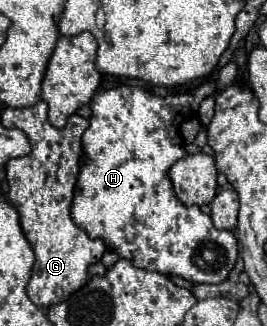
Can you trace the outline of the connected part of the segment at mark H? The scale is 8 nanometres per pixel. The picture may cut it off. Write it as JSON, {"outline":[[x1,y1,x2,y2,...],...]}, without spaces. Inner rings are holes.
{"outline":[[203,82,191,94,183,92,165,98,129,84,111,90,99,88,91,100,91,126,83,134,83,150,87,154,87,160,81,166,71,208,71,216,77,226,81,226,91,238,105,240,109,248,113,248,121,258,129,260,137,268,161,274,175,274,193,284,223,282,237,260,237,240,233,232,217,230,211,216,203,214,199,206,183,206,175,198,171,182,167,178,167,170,187,154,185,144,179,136,179,124,185,120,181,108,201,104,201,100,211,96,213,92,217,92,215,82]]}

